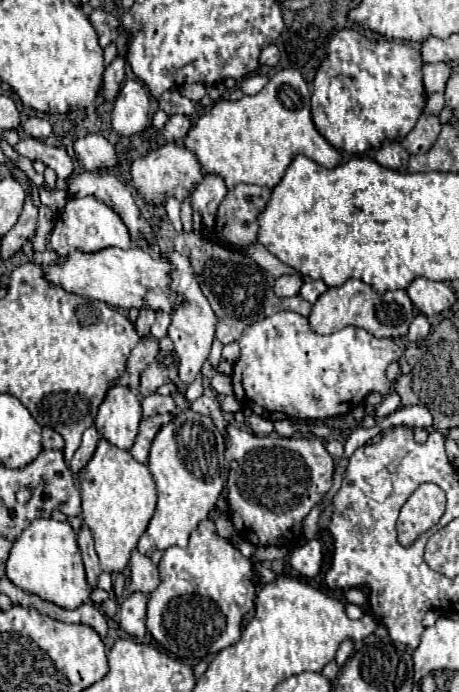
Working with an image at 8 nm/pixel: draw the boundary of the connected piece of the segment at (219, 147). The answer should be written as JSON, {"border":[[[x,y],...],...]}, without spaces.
{"border":[[[298,70],[276,72],[258,94],[238,102],[218,100],[194,122],[184,146],[198,156],[206,172],[220,174],[228,188],[242,182],[274,188],[298,154],[310,156],[324,168],[334,168],[342,160],[312,122],[310,90]]]}

